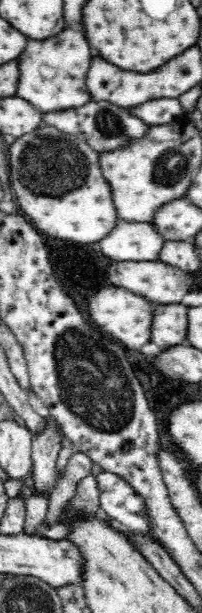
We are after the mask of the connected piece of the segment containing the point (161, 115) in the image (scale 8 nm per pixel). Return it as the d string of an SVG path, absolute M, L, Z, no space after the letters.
M168 97L153 98L129 110L155 126L176 123L177 120L184 120L185 116L179 99Z

